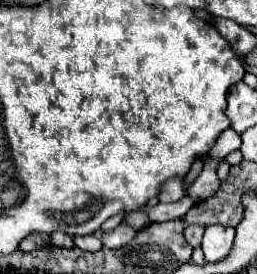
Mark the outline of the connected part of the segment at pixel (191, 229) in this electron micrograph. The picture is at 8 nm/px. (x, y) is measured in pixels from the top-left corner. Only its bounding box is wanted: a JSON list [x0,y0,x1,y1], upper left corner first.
[185,225,203,247]

